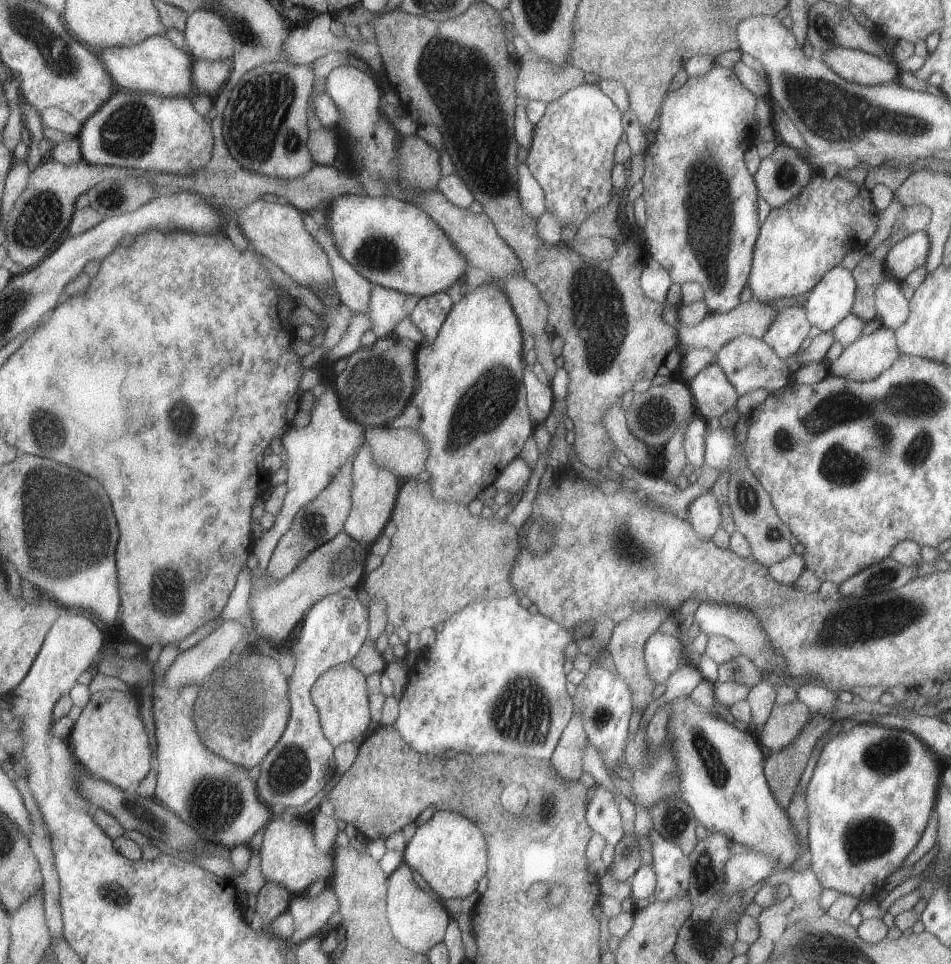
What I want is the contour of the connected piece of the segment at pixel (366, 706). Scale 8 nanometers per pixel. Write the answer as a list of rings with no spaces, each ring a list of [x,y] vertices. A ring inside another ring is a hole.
[[[353,662],[331,668],[314,686],[313,697],[319,708],[322,724],[334,746],[346,742],[360,743],[373,723],[369,676],[358,670]]]

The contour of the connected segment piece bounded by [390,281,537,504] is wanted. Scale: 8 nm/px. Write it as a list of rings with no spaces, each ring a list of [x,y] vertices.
[[[487,281],[477,289],[466,288],[462,300],[455,304],[454,310],[450,313],[438,340],[427,346],[421,346],[417,350],[421,386],[418,392],[416,392],[416,396],[411,400],[409,407],[405,410],[405,413],[393,420],[390,428],[412,428],[420,430],[426,436],[426,440],[430,444],[430,460],[428,460],[428,471],[432,474],[430,482],[432,488],[434,488],[434,496],[438,500],[456,502],[456,504],[470,504],[470,502],[474,502],[486,488],[490,488],[492,484],[496,483],[496,480],[504,474],[506,468],[522,454],[522,450],[526,448],[528,440],[535,436],[537,424],[534,422],[532,414],[530,414],[529,390],[525,381],[527,364],[524,354],[524,334],[525,330],[521,323],[521,317],[518,316],[509,293],[504,288],[499,288],[496,282]]]

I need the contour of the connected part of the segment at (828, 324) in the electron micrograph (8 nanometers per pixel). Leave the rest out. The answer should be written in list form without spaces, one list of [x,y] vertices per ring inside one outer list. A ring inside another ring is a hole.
[[[838,265],[829,270],[809,291],[805,310],[810,324],[830,331],[852,313],[856,282],[852,271]]]

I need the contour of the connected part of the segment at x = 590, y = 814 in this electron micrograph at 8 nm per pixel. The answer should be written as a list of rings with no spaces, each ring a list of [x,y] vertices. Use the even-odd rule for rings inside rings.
[[[597,784],[592,790],[588,806],[585,807],[584,817],[592,831],[604,836],[604,840],[610,845],[616,846],[626,833],[622,829],[619,800],[613,795],[614,792]]]

